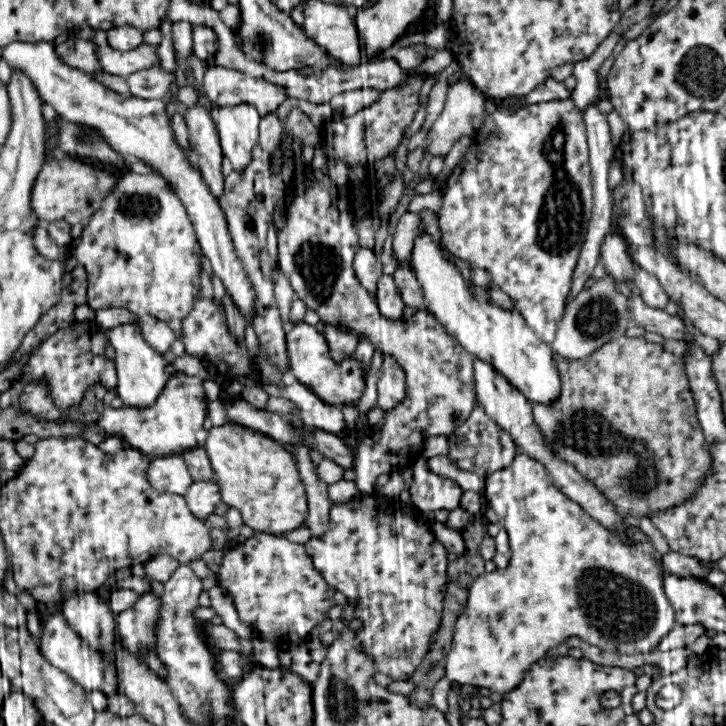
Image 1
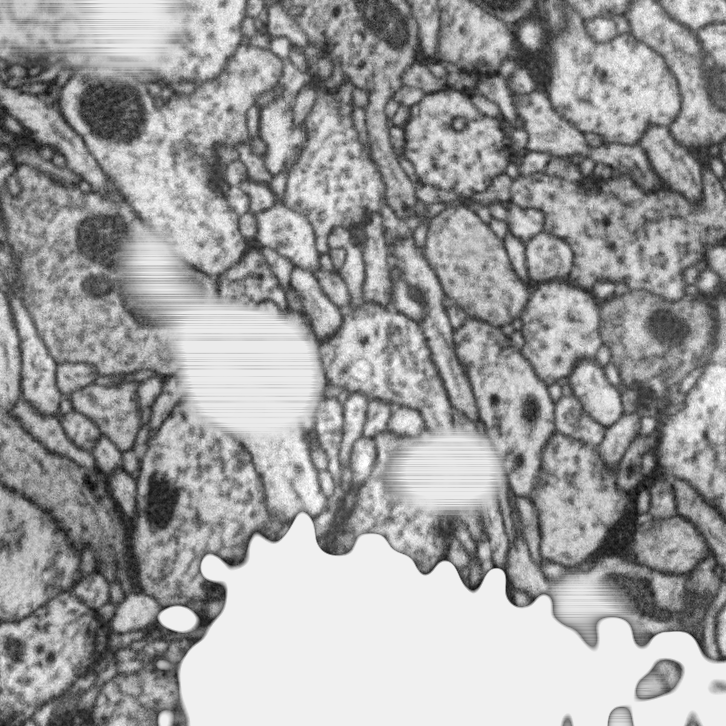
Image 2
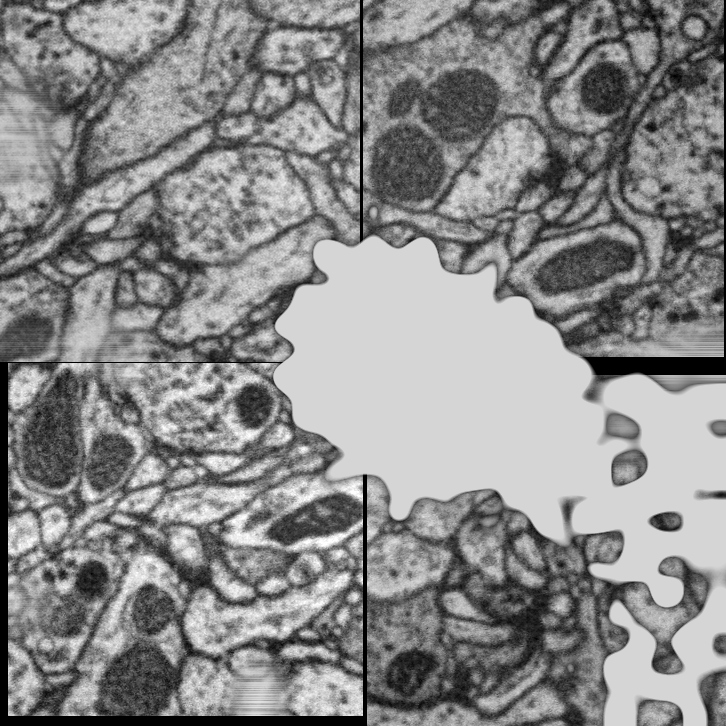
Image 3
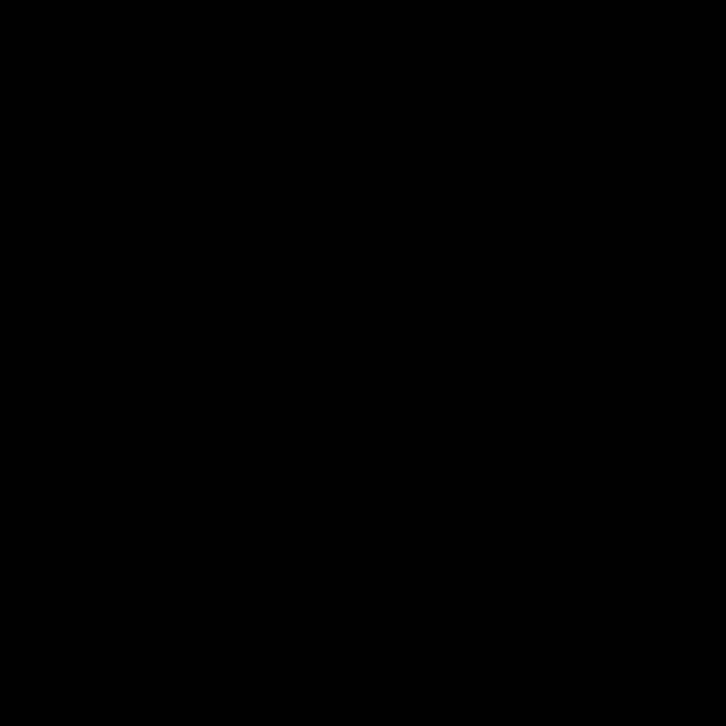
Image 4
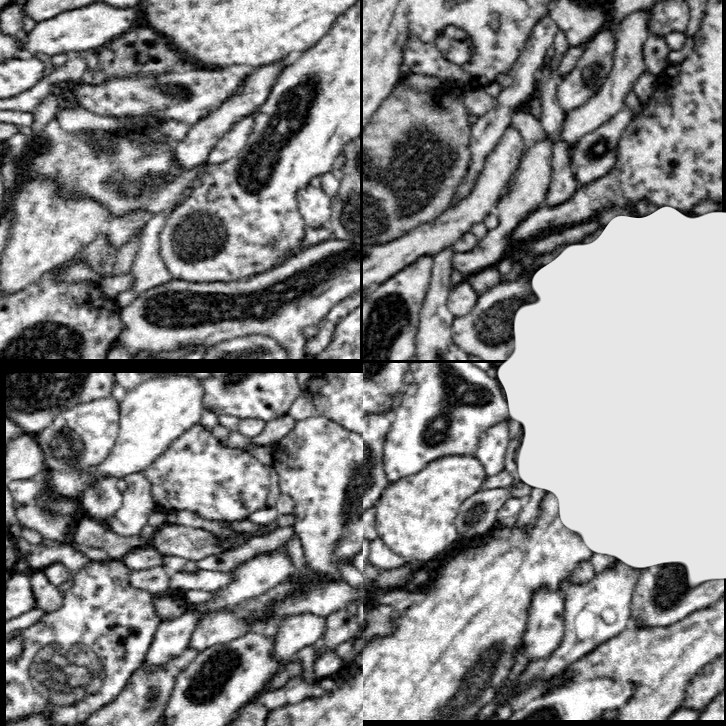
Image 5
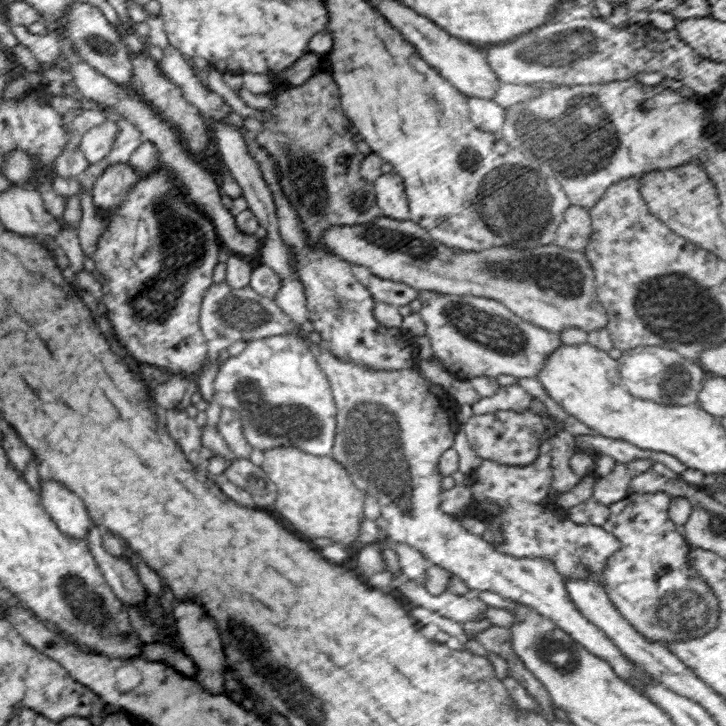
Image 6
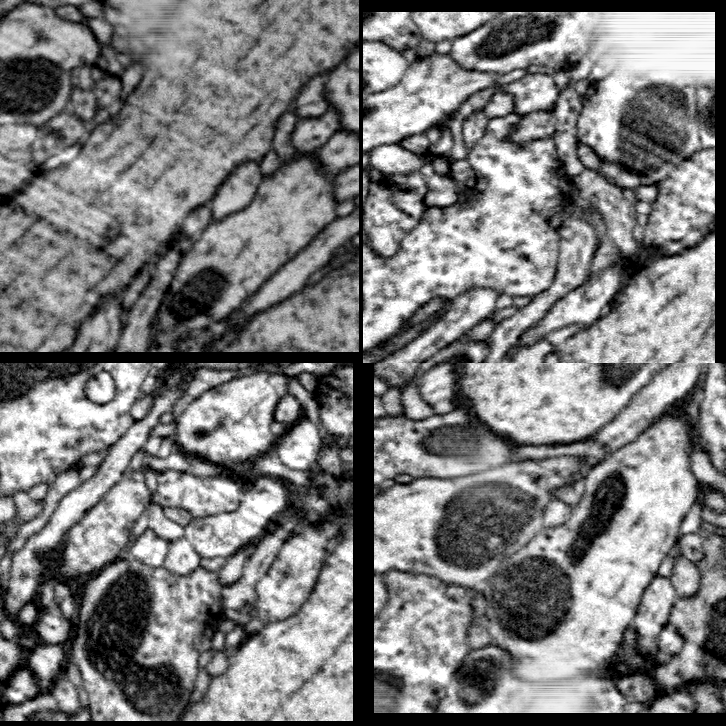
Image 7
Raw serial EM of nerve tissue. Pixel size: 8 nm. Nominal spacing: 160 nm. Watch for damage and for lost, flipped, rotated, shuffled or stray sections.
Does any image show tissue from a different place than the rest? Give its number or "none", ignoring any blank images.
none

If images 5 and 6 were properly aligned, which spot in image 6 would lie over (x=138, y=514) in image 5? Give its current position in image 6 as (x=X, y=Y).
(x=597, y=461)

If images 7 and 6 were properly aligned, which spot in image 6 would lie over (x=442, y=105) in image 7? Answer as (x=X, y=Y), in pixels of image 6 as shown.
(x=587, y=411)

